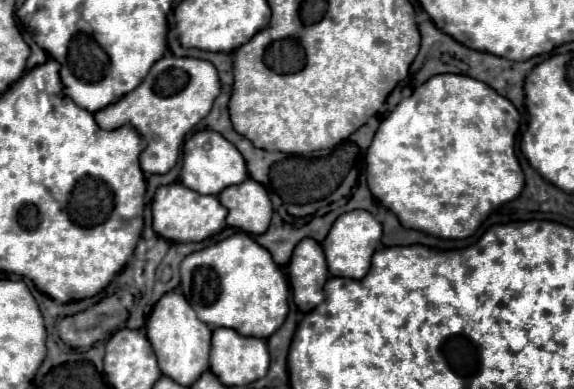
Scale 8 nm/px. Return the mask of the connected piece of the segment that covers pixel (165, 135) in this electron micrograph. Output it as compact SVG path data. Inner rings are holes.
M166 53L152 65L146 79L134 91L126 93L116 103L110 103L108 107L96 111L94 117L96 123L106 131L122 127L126 123L134 125L148 143L146 151L142 151L140 157L142 171L162 175L176 165L186 133L190 133L192 127L202 117L206 117L218 93L218 71L210 61L194 57L176 57L172 53Z

